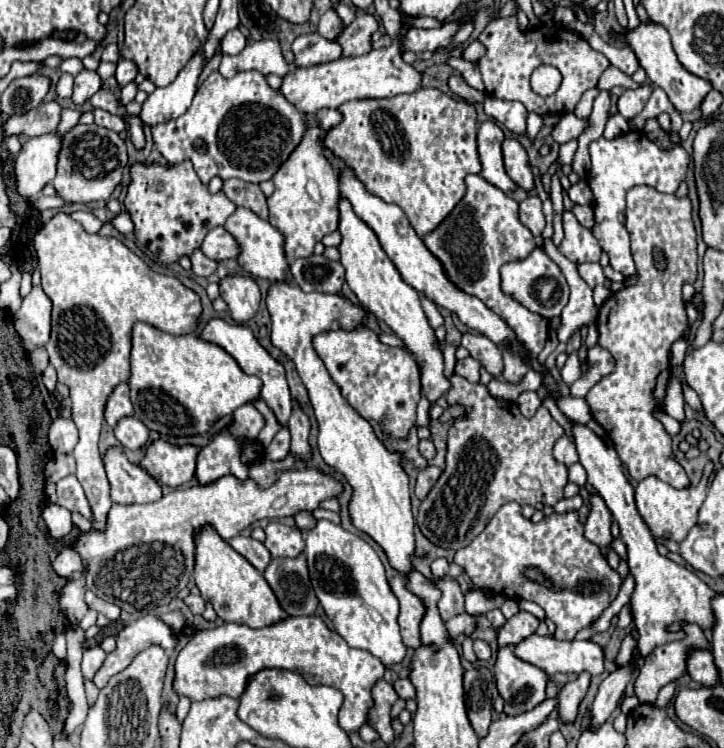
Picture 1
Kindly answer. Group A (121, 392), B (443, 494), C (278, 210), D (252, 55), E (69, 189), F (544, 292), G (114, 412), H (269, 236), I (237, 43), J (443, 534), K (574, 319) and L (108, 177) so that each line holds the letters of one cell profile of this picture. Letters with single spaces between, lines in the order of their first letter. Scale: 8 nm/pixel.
A G
B J
C
D
E L
F
H
I
K

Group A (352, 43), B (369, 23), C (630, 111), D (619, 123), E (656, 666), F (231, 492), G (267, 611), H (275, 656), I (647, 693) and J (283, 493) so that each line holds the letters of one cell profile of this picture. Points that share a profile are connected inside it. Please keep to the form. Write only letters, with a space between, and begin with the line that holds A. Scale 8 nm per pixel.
A B
C
D
E I
F J
G
H

